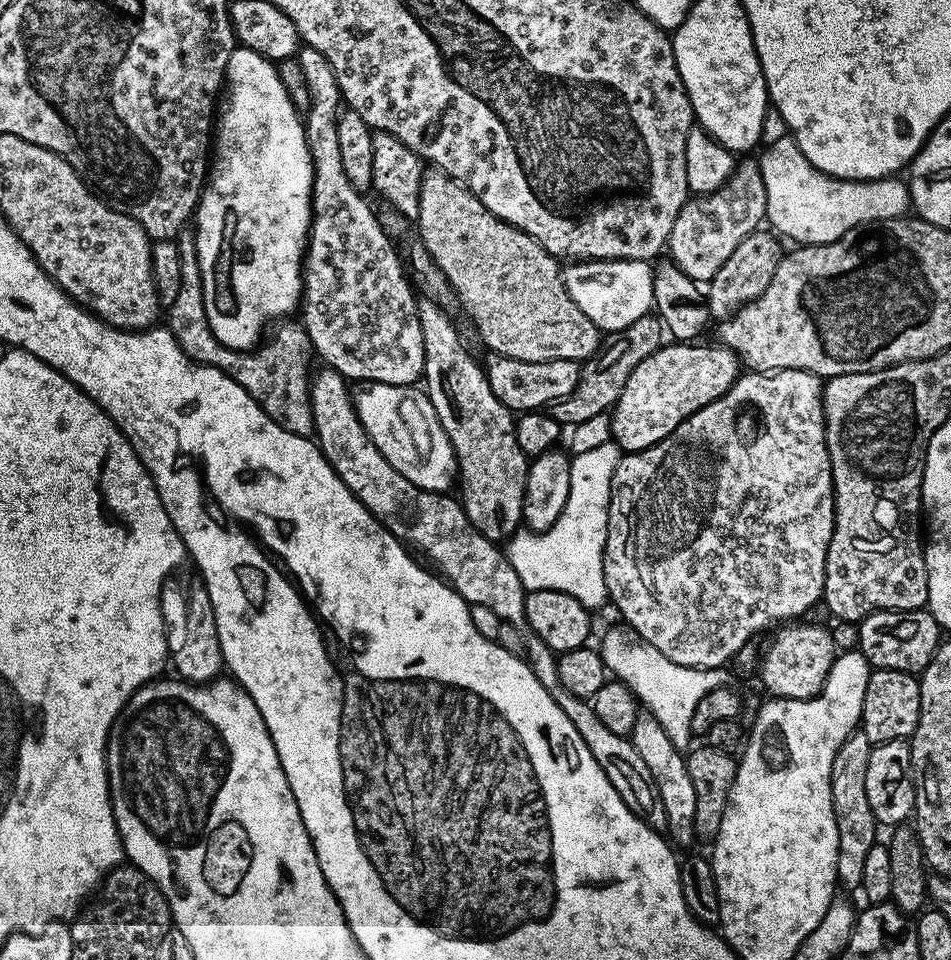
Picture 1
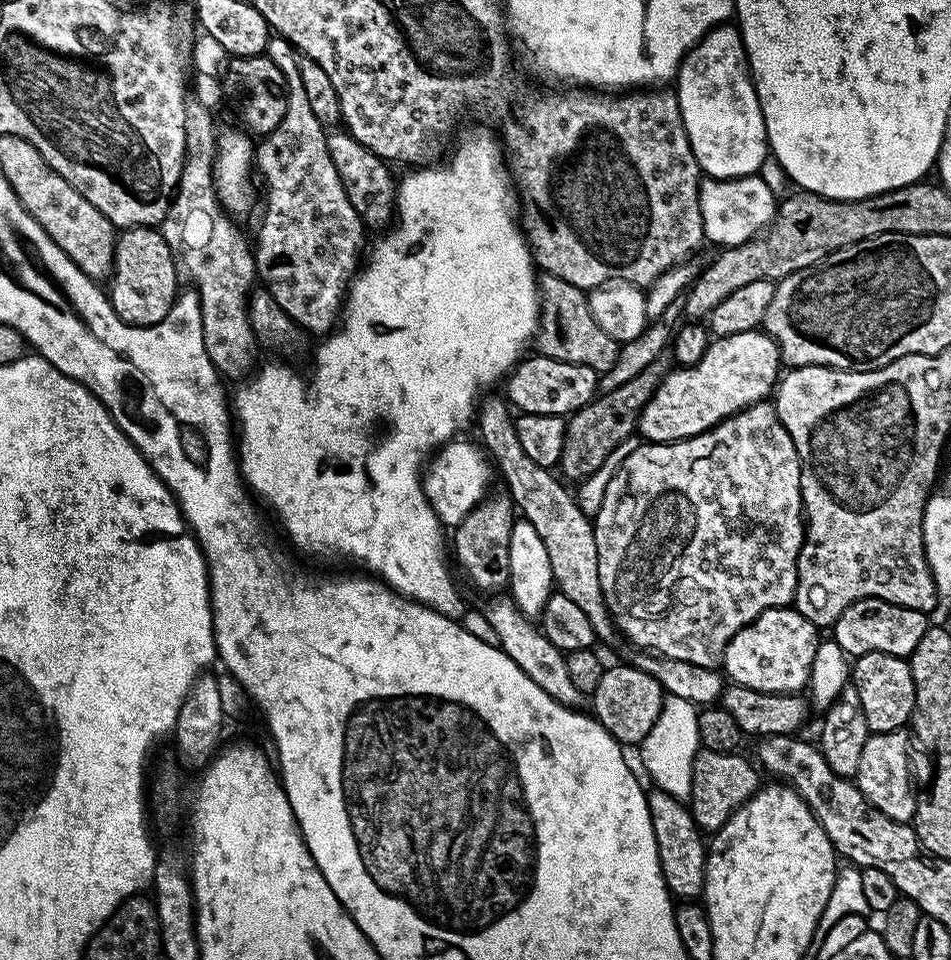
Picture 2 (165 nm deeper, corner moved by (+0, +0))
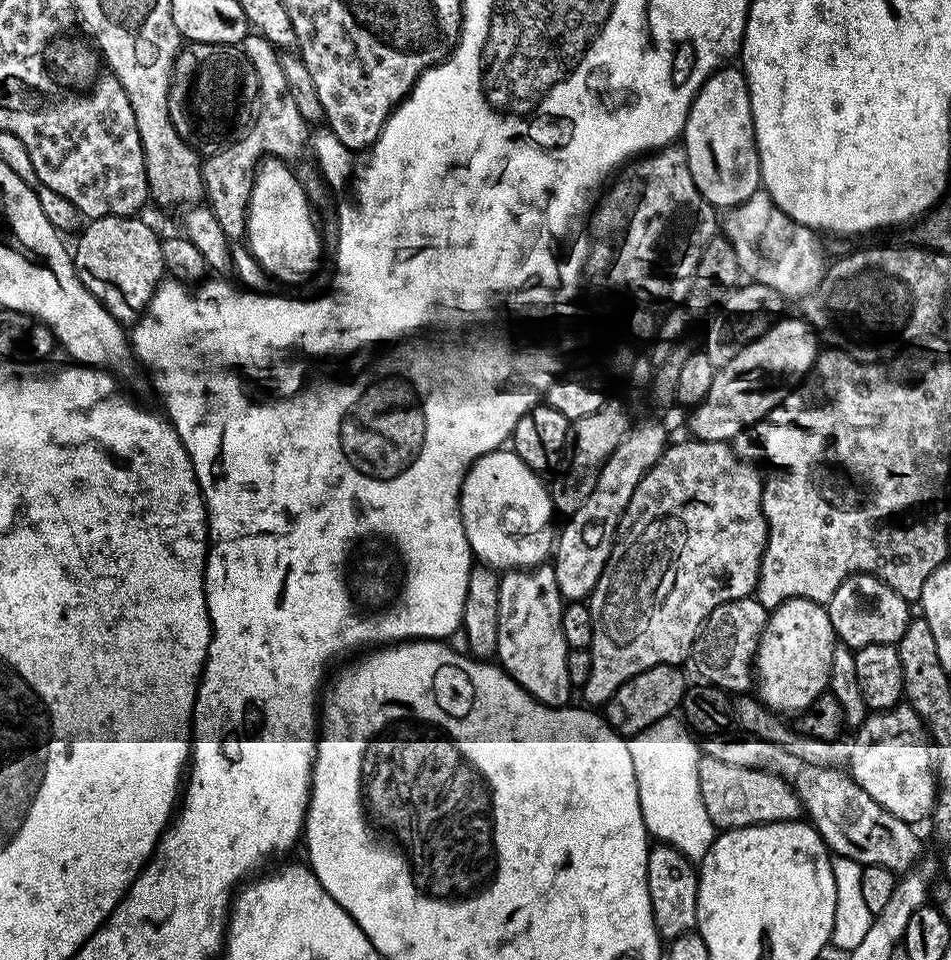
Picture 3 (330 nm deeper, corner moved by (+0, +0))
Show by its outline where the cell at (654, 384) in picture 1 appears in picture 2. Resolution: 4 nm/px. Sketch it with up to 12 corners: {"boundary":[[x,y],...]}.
{"boundary":[[767,332],[715,337],[673,367],[639,435],[671,444],[767,401],[781,372]]}

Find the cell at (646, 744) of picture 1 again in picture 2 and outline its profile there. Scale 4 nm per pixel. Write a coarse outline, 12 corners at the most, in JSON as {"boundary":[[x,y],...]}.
{"boundary":[[647,798],[658,862],[677,901],[704,891],[705,837],[685,801]]}

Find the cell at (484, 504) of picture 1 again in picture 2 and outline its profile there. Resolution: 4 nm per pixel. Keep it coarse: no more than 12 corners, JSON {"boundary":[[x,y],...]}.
{"boundary":[[489,494],[450,536],[476,588],[510,584],[511,496]]}

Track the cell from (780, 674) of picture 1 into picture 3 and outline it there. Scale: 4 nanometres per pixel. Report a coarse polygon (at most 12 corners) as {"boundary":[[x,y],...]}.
{"boundary":[[719,606],[694,645],[703,679],[729,694],[754,684],[769,609]]}

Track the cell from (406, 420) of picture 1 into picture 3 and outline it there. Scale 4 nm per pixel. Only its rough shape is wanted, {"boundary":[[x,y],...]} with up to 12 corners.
{"boundary":[[511,450],[460,487],[481,565],[527,570],[554,548],[549,485]]}

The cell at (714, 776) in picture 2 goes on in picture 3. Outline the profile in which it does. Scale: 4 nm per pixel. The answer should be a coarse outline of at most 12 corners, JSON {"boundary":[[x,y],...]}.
{"boundary":[[698,762],[702,806],[717,830],[802,816],[783,776]]}

